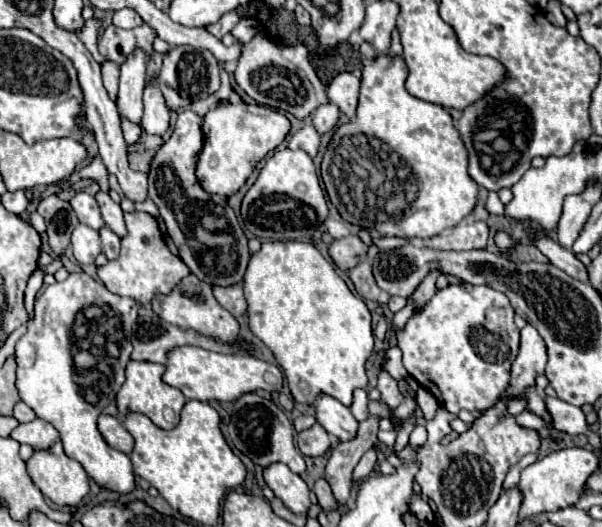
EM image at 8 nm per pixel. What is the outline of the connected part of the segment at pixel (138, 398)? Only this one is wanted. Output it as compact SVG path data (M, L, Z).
M130 360L126 366L126 382L116 394L120 416L124 416L126 412L140 412L140 414L146 414L156 426L164 430L172 430L180 422L180 410L186 404L186 398L178 388L172 388L166 382L162 382L164 372L166 372L164 364Z

